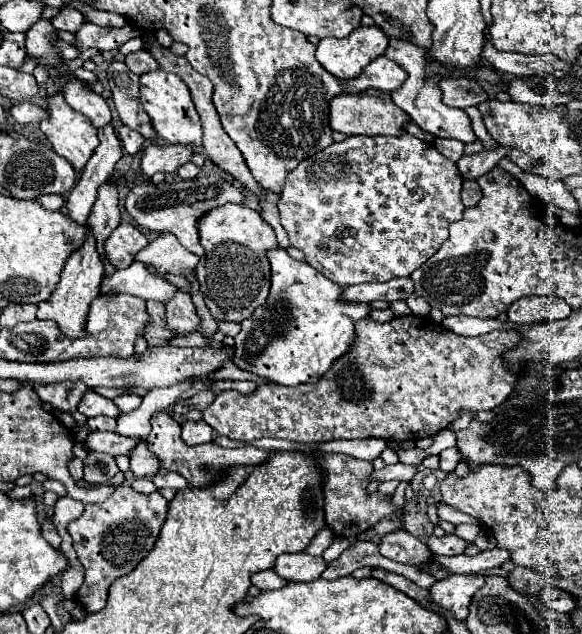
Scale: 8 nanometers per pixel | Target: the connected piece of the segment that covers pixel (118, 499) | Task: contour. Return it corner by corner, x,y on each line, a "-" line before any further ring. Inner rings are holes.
119,485
107,501
85,505
83,515
69,523
67,531
73,537
73,549
85,567
85,583
77,593
77,603
83,605
85,611
101,611
107,603
109,585
133,571
133,567
137,567
139,561
153,549
167,517
167,505
169,501
159,495
159,491
145,495
137,493
129,485

